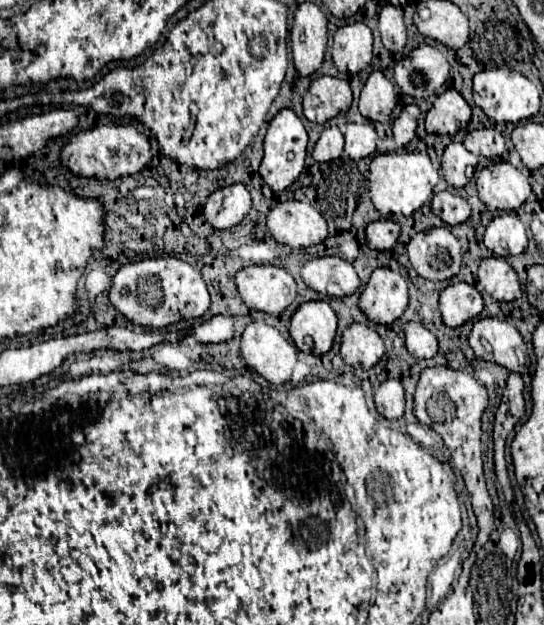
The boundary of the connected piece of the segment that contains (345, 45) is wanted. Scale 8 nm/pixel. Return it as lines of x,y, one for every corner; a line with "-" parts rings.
363,22
341,26
333,36
333,62
341,74
357,74
371,64
373,32

